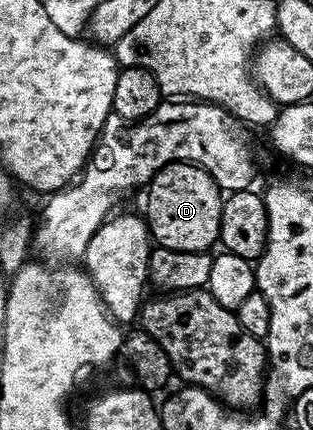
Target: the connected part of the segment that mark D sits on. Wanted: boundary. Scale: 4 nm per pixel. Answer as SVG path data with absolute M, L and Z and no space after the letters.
M173 162L169 166L164 166L149 183L147 193L149 193L149 203L146 204L144 213L147 215L149 233L156 245L179 252L212 251L213 245L215 247L218 245L221 237L223 192L203 167L192 166L190 162Z

